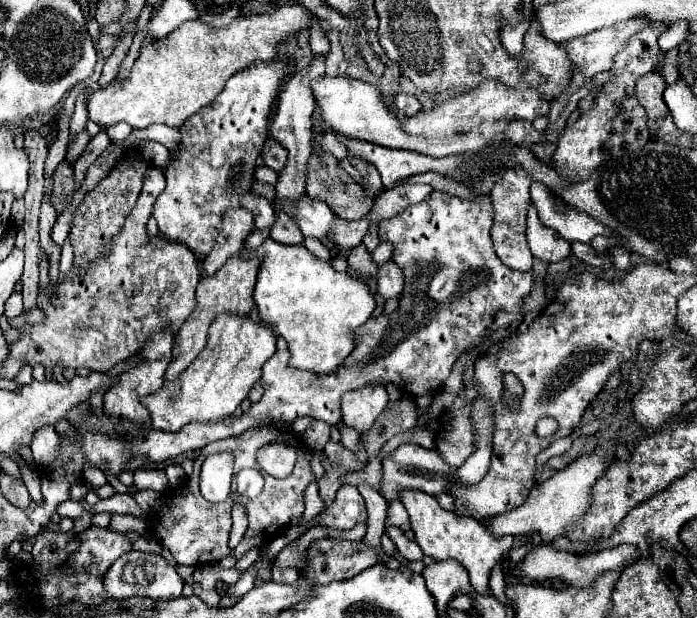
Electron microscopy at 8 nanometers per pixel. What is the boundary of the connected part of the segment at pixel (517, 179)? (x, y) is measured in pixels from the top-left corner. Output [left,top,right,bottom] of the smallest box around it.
[490,166,532,272]

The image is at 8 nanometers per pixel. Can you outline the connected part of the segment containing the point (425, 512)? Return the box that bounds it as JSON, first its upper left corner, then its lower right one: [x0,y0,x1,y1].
[398,490,514,594]

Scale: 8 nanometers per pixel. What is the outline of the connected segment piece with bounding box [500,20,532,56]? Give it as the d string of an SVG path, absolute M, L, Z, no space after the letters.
M524 20L524 22L520 22L520 24L514 26L514 28L504 22L504 26L502 26L502 30L500 30L500 36L502 36L502 44L504 44L504 48L510 52L510 56L518 56L518 54L522 52L522 48L524 48L522 38L524 38L530 22L532 22L532 20Z

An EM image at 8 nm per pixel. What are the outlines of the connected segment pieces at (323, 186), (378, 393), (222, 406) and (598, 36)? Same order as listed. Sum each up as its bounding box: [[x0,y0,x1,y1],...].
[[306,152,374,220],[342,384,388,434],[142,314,276,432],[562,18,648,78]]

